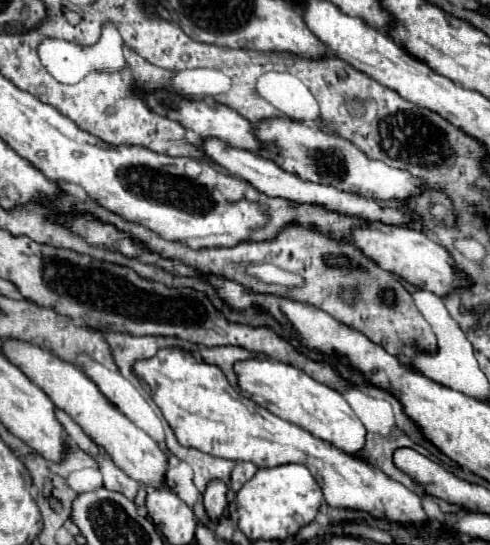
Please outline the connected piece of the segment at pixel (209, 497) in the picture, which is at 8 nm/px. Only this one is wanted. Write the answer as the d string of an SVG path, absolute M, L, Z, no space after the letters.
M211 481L203 493L203 505L211 521L221 521L227 507L227 485L223 481Z

